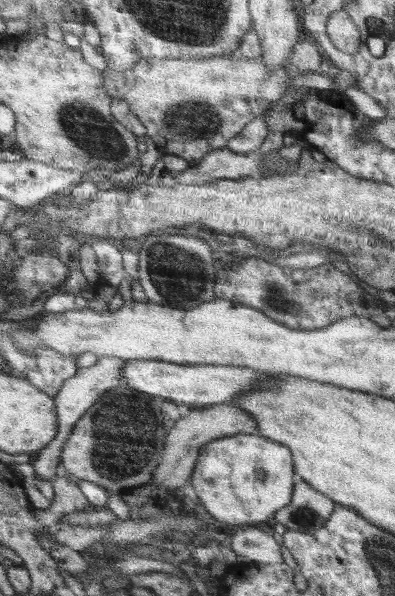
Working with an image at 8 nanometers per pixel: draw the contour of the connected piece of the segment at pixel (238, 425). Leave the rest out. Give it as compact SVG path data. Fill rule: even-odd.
M231 403L213 404L210 406L192 408L187 417L181 418L171 424L168 440L165 441L164 461L161 461L156 476L152 477L152 483L158 487L164 487L168 491L178 491L189 481L195 467L195 457L199 457L199 451L203 451L203 445L211 444L223 437L239 434L257 434L256 418L252 417L248 410L241 409L239 405Z

